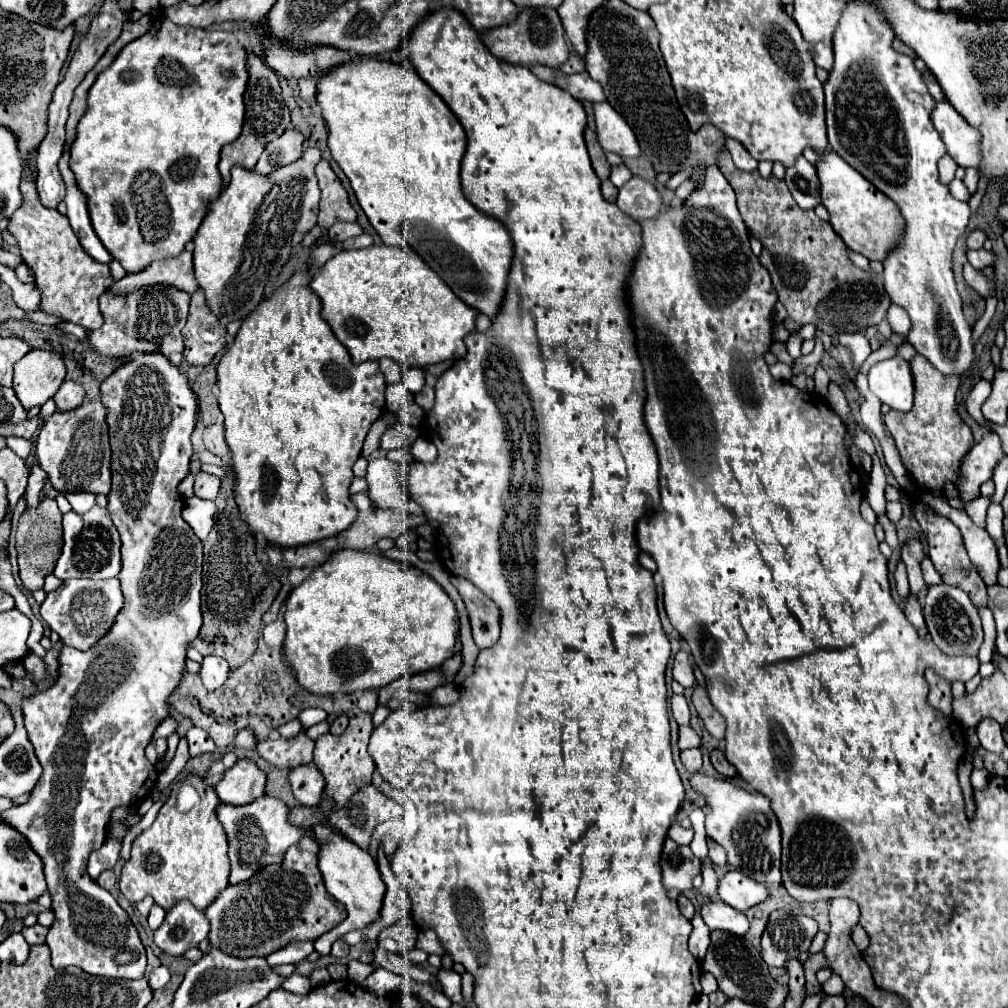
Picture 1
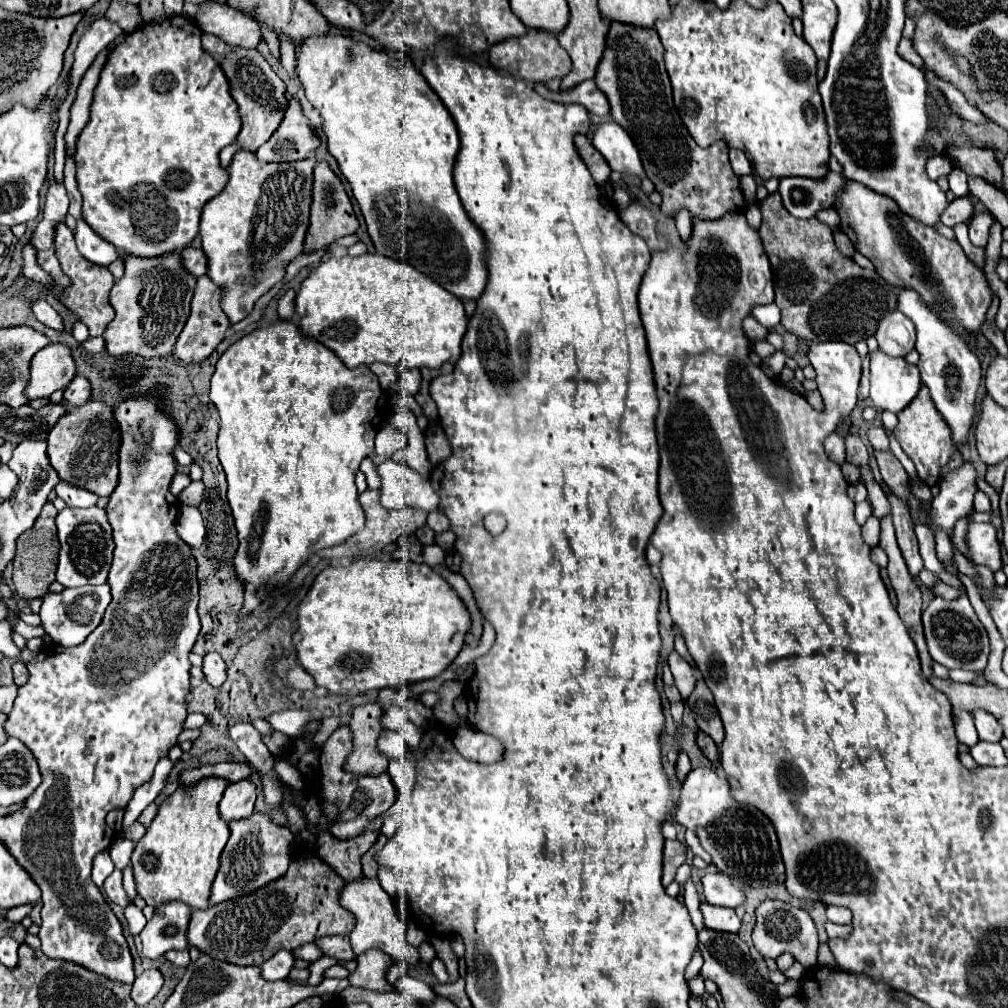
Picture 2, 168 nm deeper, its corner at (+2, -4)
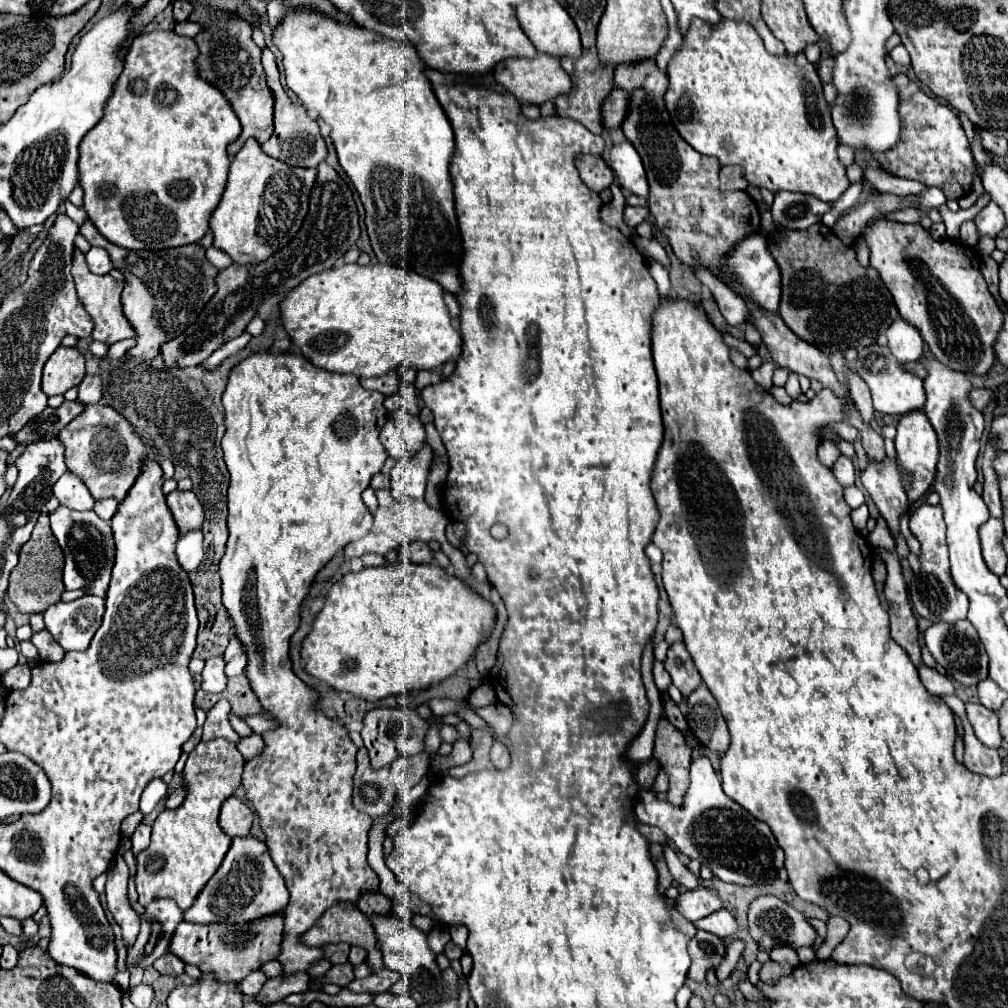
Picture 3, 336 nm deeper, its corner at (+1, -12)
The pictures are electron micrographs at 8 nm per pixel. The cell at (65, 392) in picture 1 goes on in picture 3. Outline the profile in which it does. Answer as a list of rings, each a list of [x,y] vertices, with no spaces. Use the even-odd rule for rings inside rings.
[[[86,375],[78,385],[78,401],[84,405],[98,403],[102,397],[102,379],[100,375]]]

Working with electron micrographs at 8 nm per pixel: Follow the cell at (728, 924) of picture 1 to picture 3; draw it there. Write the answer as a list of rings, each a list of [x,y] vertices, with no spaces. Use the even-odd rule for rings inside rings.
[[[726,909],[714,911],[712,915],[708,915],[704,919],[698,919],[694,925],[696,925],[696,929],[708,931],[708,933],[718,935],[718,937],[728,937],[728,935],[734,935],[738,931],[738,925],[736,925],[734,917]]]

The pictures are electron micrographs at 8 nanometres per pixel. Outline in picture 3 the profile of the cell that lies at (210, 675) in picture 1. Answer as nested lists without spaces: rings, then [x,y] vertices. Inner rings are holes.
[[[212,657],[206,661],[202,671],[200,689],[206,693],[222,693],[226,689],[226,675],[224,675],[224,659]]]

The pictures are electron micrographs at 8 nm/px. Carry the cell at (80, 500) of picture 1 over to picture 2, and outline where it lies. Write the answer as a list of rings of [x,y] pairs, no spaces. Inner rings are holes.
[[[57,483],[57,497],[61,497],[69,507],[93,507],[97,503],[97,495],[91,491],[83,491],[79,487],[69,487],[69,483]]]

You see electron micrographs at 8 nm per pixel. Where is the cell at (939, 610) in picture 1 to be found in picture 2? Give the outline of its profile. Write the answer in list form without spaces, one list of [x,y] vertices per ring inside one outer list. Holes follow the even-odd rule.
[[[939,595],[933,597],[929,607],[923,611],[923,627],[925,627],[925,639],[933,661],[949,669],[959,667],[969,671],[983,671],[987,667],[989,637],[975,609],[971,607],[967,595],[961,595],[957,599],[943,599]]]

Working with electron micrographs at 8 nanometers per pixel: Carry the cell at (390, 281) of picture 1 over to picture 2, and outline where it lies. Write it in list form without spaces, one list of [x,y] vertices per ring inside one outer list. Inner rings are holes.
[[[365,253],[359,257],[345,255],[341,259],[331,257],[321,263],[301,283],[295,307],[301,331],[337,353],[349,369],[361,364],[371,365],[375,361],[409,369],[421,369],[427,367],[427,363],[433,363],[429,369],[439,369],[445,361],[457,363],[461,357],[461,339],[467,329],[465,307],[455,295],[449,295],[449,291],[411,265],[377,253]]]

